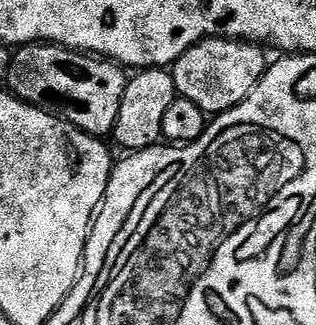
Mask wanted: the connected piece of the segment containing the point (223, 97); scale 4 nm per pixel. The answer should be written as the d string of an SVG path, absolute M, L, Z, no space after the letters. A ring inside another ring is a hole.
M209 38L195 44L182 54L170 71L176 83L177 93L183 99L194 102L205 114L229 112L238 106L256 88L256 83L266 71L265 49L255 42L231 38Z

